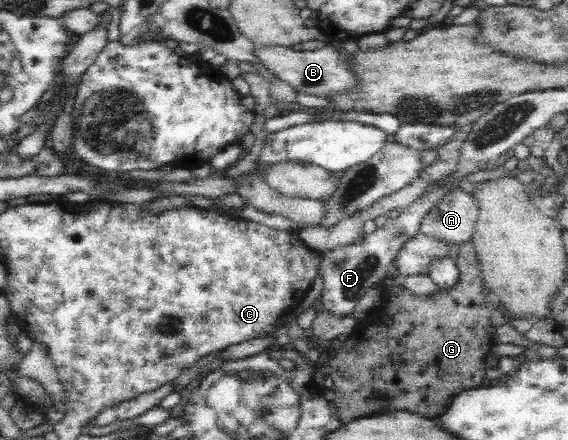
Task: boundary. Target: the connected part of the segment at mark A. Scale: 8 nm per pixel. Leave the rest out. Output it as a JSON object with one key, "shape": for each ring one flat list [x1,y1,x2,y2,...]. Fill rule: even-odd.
{"shape":[[453,189,421,218,418,231,445,245,470,241,479,205,467,192]]}

